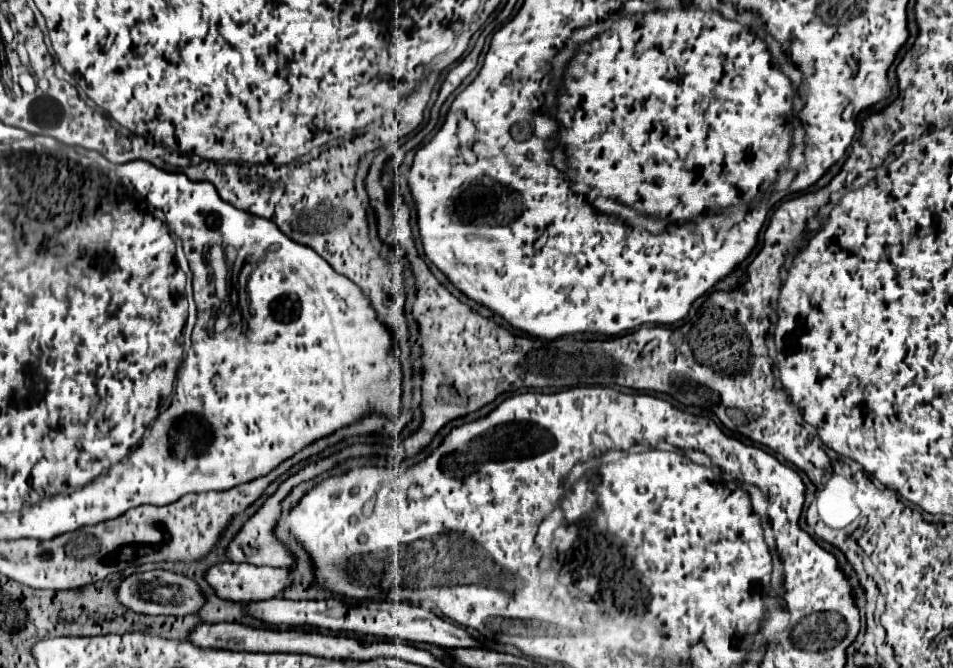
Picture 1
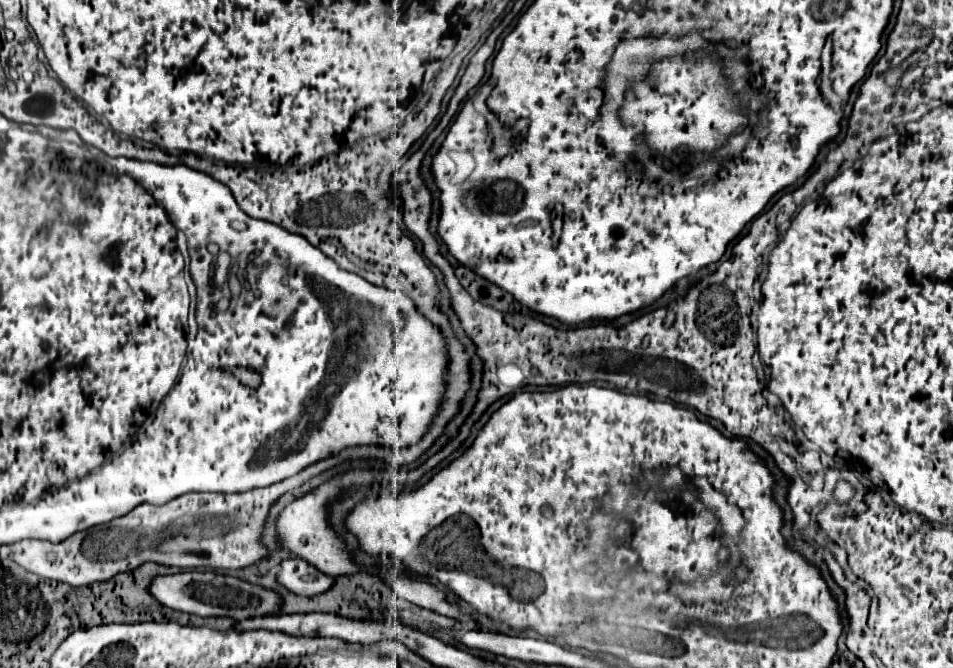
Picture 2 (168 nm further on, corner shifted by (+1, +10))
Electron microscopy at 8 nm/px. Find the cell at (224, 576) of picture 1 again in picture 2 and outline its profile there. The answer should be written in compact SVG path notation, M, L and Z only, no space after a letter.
M300 558L282 560L280 570L276 574L276 580L286 590L290 590L294 594L300 594L300 596L316 596L320 592L326 592L332 586L330 576L326 576L320 570L308 566Z

